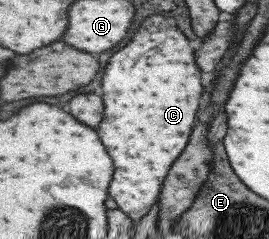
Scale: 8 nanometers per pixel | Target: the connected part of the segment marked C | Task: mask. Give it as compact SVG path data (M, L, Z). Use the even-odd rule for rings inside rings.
M151 16L147 26L141 26L137 34L133 36L133 42L119 50L103 76L103 92L105 92L105 120L101 124L101 138L111 150L111 156L115 158L115 166L119 170L115 172L115 182L111 184L111 198L117 203L119 209L127 212L135 222L151 212L155 202L160 200L163 185L168 178L171 166L181 156L181 152L187 148L191 140L191 132L197 120L197 114L201 110L203 100L203 78L201 68L197 64L197 50L191 46L191 40L187 34L175 26L169 18L163 16Z

